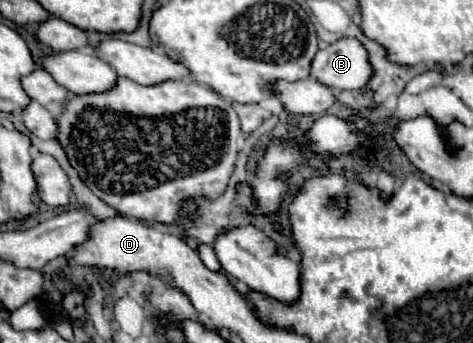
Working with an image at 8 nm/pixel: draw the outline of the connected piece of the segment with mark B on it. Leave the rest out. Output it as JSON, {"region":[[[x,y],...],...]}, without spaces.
{"region":[[[340,39],[320,49],[310,63],[310,77],[328,89],[362,89],[372,75],[366,49],[356,39]]]}

